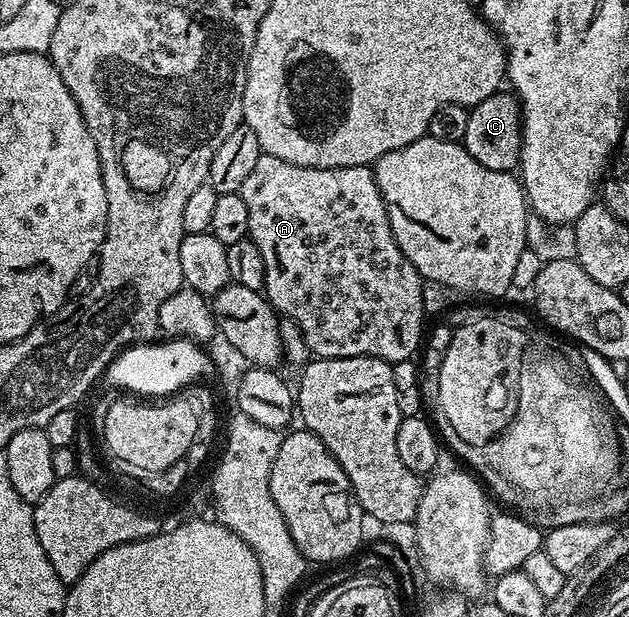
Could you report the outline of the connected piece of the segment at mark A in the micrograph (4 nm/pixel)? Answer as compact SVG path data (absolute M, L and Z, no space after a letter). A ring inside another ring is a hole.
M262 152L256 159L256 167L244 179L241 195L248 207L248 234L260 251L260 259L264 261L264 296L274 312L283 318L291 317L303 333L302 341L311 349L315 358L319 357L379 357L382 361L409 361L419 352L424 341L422 324L428 321L428 314L422 306L422 276L408 263L404 251L396 243L392 235L392 227L388 219L388 211L384 207L384 199L380 195L380 187L376 187L376 179L371 166L336 167L321 169L320 167L296 167L296 163L284 163L284 159L276 159L276 155Z

